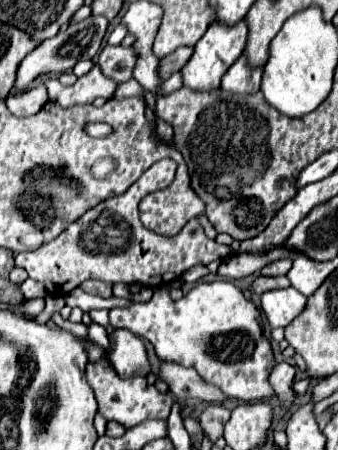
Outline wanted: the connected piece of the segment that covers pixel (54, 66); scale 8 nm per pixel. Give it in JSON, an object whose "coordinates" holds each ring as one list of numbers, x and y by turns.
{"coordinates":[[88,16,82,22,70,22,66,32,58,32,54,38,44,40,34,52,26,56,26,60,22,60,16,76,16,88,22,92,40,74,50,74,50,72,62,74,66,70,72,70,74,64,80,60,92,60,100,52,106,28,108,28,108,18,104,16]]}

